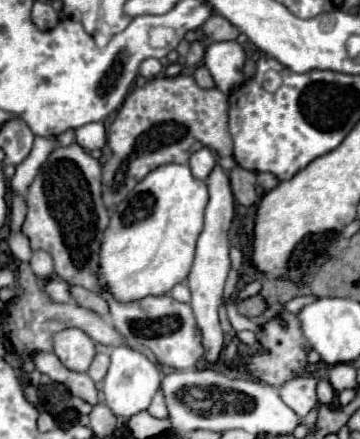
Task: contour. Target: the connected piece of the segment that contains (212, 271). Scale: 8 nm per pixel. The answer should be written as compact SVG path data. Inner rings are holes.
M217 163L211 171L211 175L205 179L207 183L207 191L209 191L209 203L207 203L207 211L205 211L205 227L203 233L199 235L197 241L197 249L195 249L195 259L193 259L193 267L187 279L187 285L191 289L191 307L197 319L197 327L203 335L203 345L205 345L205 359L209 363L215 363L225 347L225 339L223 339L223 329L219 325L219 305L223 303L223 287L227 281L227 273L229 273L229 225L233 221L235 215L235 201L233 201L233 193L231 193L231 185L229 185L229 175L225 173L225 169Z

